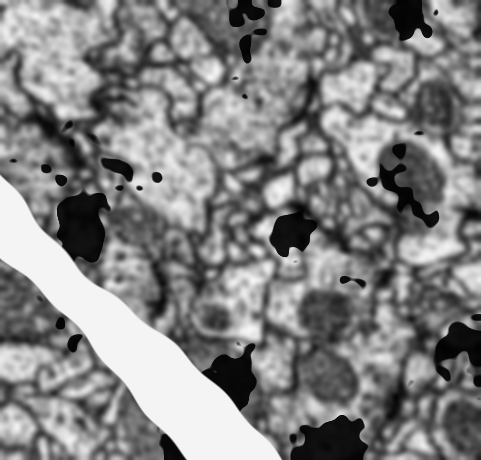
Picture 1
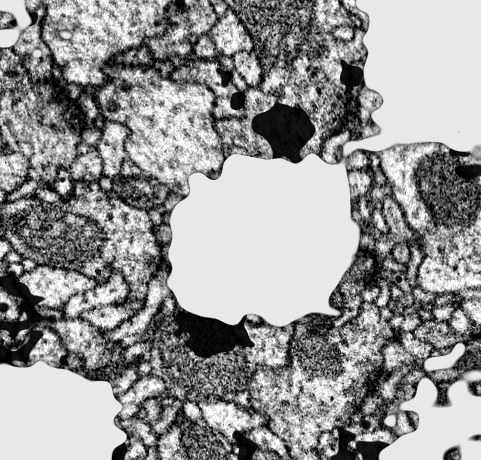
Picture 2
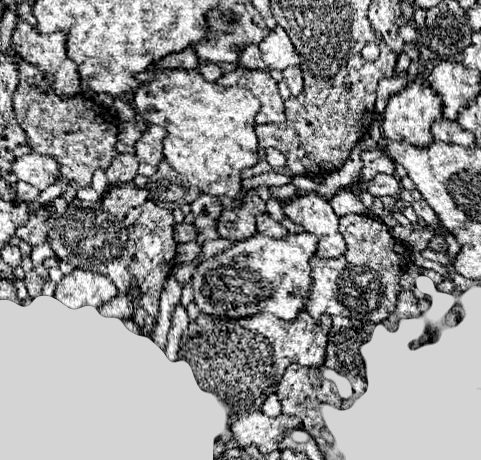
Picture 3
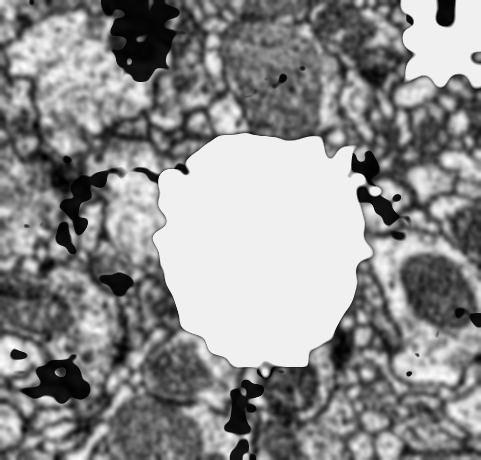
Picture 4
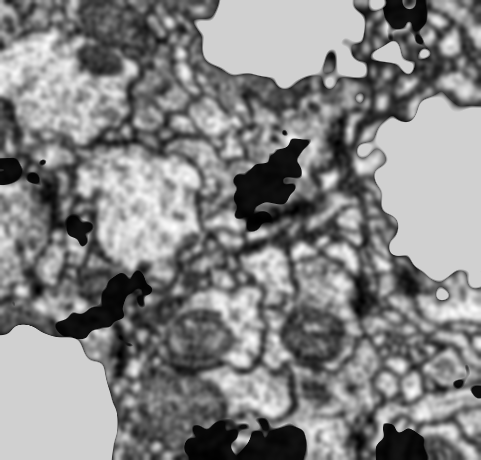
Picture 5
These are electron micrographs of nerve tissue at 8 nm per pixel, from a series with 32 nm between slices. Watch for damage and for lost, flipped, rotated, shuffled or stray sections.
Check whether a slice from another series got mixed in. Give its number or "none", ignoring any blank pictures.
none

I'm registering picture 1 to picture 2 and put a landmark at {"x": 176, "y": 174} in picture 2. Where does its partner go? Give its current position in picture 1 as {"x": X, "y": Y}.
{"x": 173, "y": 207}

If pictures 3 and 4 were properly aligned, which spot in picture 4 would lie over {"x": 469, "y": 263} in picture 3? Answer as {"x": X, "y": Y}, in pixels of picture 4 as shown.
{"x": 409, "y": 366}

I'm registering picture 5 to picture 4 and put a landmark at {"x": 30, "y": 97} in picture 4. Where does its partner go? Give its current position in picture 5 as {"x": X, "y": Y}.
{"x": 12, "y": 117}

